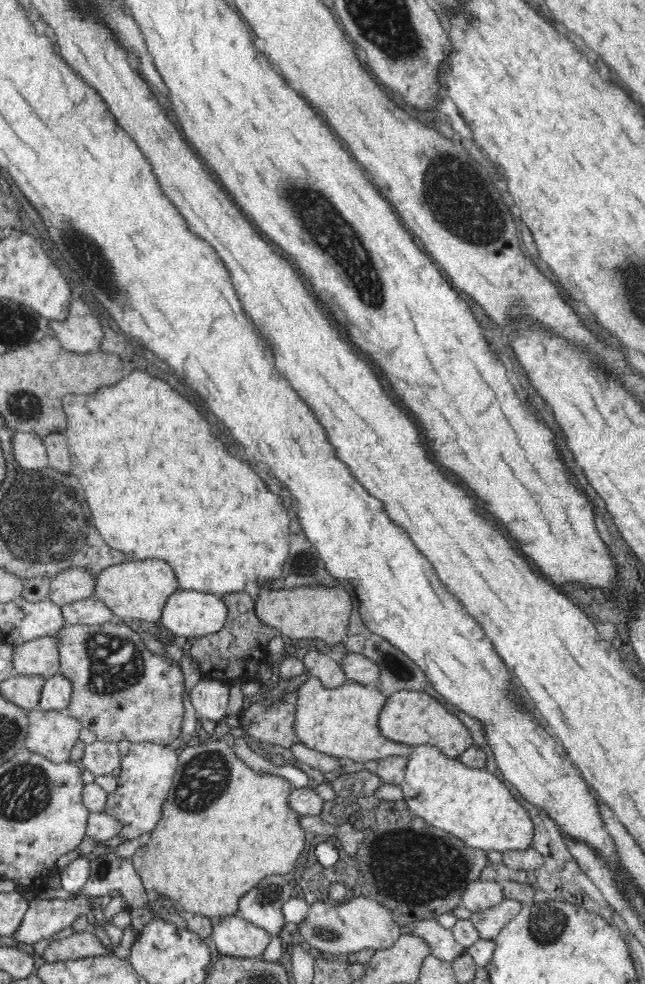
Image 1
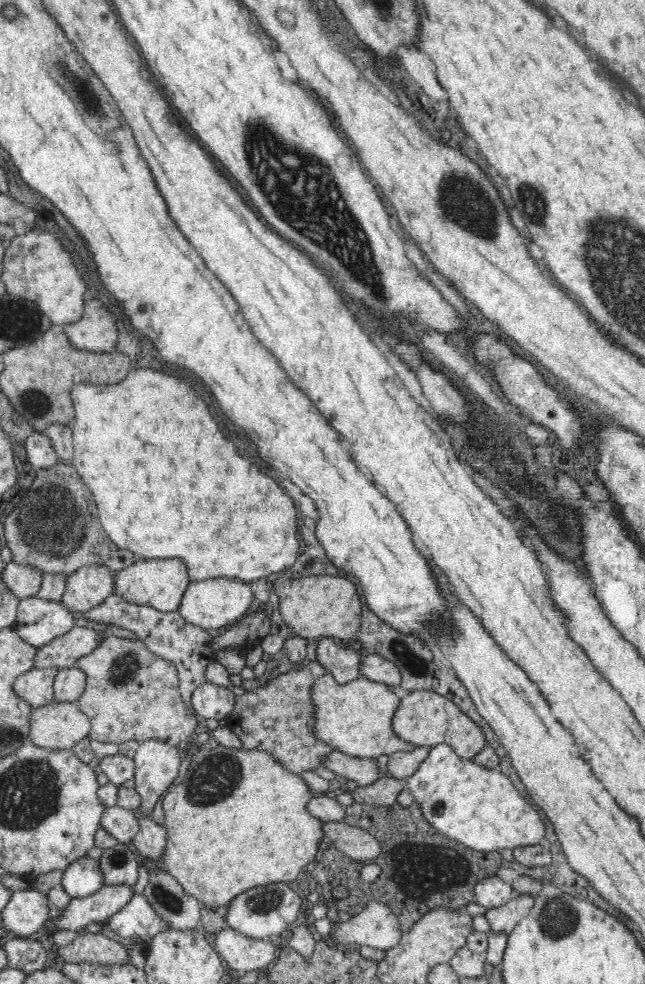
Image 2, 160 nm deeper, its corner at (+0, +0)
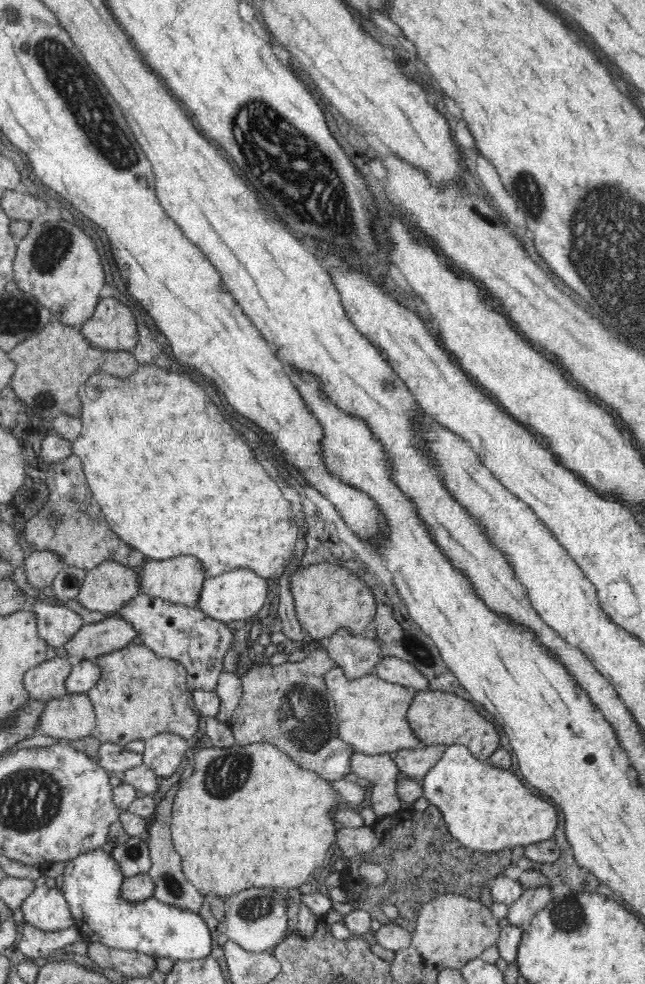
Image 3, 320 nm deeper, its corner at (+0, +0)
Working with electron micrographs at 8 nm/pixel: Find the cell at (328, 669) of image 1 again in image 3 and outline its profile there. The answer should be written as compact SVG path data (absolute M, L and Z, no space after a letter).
M348 628L338 629L330 635L326 648L330 659L352 680L373 672L374 666L385 657L378 640L352 635Z

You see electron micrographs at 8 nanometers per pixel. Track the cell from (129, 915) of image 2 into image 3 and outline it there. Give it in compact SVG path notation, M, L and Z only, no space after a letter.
M102 848L79 854L72 859L64 868L64 885L61 891L69 904L74 925L80 930L86 941L101 942L110 948L132 950L150 956L170 958L170 960L172 958L196 959L210 956L212 935L199 913L184 909L178 910L154 896L143 901L124 901L124 897L120 897L120 886L125 880L124 874L111 853L105 852Z

